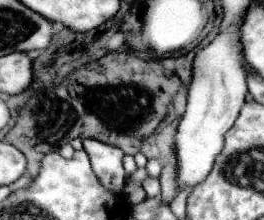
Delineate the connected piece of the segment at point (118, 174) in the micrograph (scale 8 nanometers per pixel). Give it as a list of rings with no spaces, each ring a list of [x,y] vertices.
[[[85,138],[83,148],[89,154],[91,164],[93,164],[93,172],[103,182],[103,186],[121,194],[121,190],[125,186],[125,176],[127,176],[123,170],[123,156],[125,154],[121,152],[121,148],[109,146],[109,144],[93,140],[93,138]]]

